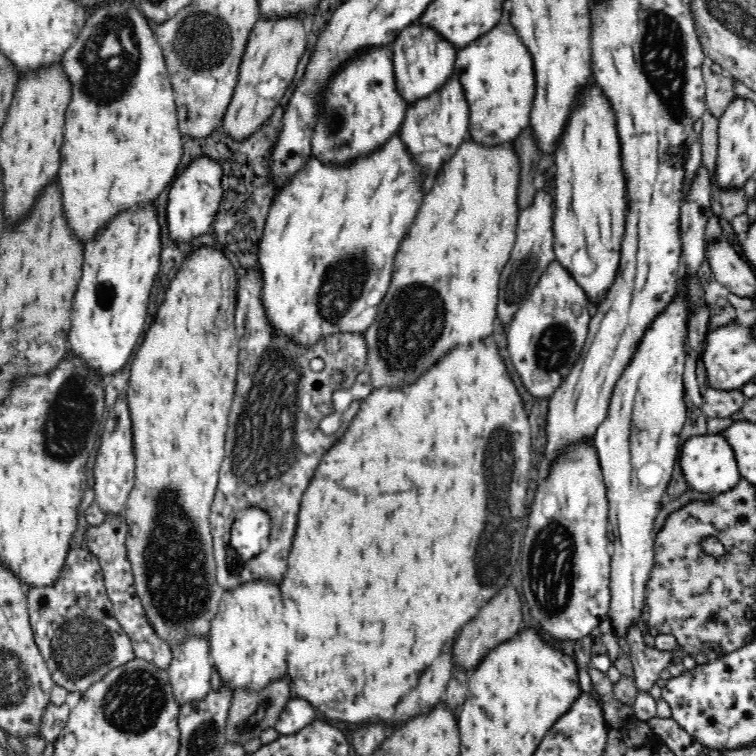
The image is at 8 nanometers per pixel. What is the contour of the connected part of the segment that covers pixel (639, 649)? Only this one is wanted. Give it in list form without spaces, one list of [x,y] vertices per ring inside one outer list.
[[[632,621],[623,632],[623,638],[628,644],[629,657],[633,664],[633,675],[640,691],[649,691],[652,684],[666,673],[671,664],[671,652],[658,652],[654,647],[648,647],[642,639],[641,630]]]

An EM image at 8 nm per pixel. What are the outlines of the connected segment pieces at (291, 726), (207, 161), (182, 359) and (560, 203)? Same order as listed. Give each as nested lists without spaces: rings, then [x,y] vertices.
[[[293,697],[287,702],[284,711],[280,714],[275,729],[279,735],[290,736],[311,724],[312,720],[316,719],[315,716],[316,712],[314,712],[312,703],[300,697]]]
[[[208,155],[192,157],[186,168],[177,173],[171,184],[167,206],[167,220],[173,240],[188,242],[194,236],[208,232],[223,197],[223,179],[220,161]]]
[[[216,245],[200,246],[194,252],[190,252],[180,264],[176,276],[170,280],[170,286],[165,288],[164,300],[157,309],[153,322],[148,326],[143,337],[143,342],[138,346],[132,366],[130,366],[129,385],[126,391],[128,407],[130,407],[130,418],[133,432],[133,451],[135,456],[135,481],[126,499],[126,523],[128,523],[128,536],[126,536],[126,547],[128,547],[128,559],[134,573],[134,586],[138,598],[144,605],[144,611],[152,625],[156,627],[158,636],[166,643],[178,643],[185,639],[186,633],[208,633],[210,621],[217,613],[224,589],[218,584],[217,564],[213,555],[213,538],[210,532],[209,512],[217,482],[219,479],[219,468],[224,458],[225,432],[228,420],[230,402],[234,396],[236,386],[236,372],[238,372],[238,336],[234,330],[234,308],[236,308],[236,270],[232,268],[232,262],[228,260],[228,253]]]
[[[593,78],[583,86],[555,148],[552,228],[557,261],[582,286],[594,308],[605,300],[621,262],[627,186],[616,111]]]

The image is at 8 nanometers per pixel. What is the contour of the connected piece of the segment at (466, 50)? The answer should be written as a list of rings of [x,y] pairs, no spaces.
[[[505,18],[485,35],[456,50],[455,69],[470,107],[469,136],[478,143],[505,143],[517,138],[530,120],[536,94],[534,61],[526,44]]]

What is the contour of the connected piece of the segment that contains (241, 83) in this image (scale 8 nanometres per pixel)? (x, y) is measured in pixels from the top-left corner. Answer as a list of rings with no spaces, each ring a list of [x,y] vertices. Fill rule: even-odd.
[[[286,15],[261,16],[257,20],[242,56],[234,96],[224,116],[222,127],[228,135],[243,139],[256,131],[274,112],[288,85],[293,81],[297,64],[306,50],[308,30],[305,24],[309,19],[304,15]]]

